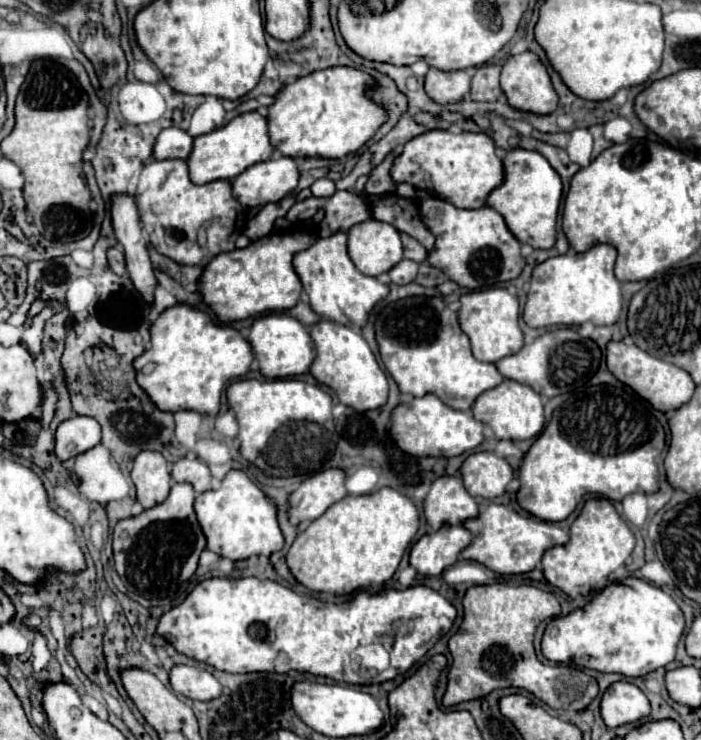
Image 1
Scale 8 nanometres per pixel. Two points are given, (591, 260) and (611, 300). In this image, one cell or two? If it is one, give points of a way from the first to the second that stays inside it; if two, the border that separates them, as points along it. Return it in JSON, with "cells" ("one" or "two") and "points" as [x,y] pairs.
{"cells":"one","points":[[599,277],[605,295]]}

